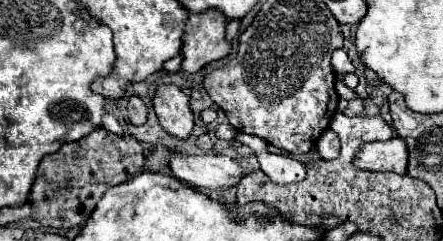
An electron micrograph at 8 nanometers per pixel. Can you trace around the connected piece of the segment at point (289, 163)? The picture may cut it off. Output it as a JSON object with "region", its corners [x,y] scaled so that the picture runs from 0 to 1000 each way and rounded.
{"region":[[[537,552],[537,585],[546,602],[560,602],[587,660],[587,701],[623,759],[664,759],[682,751],[691,726],[691,697],[682,672],[675,672],[652,647],[619,643],[596,618],[596,585],[573,560]]]}

